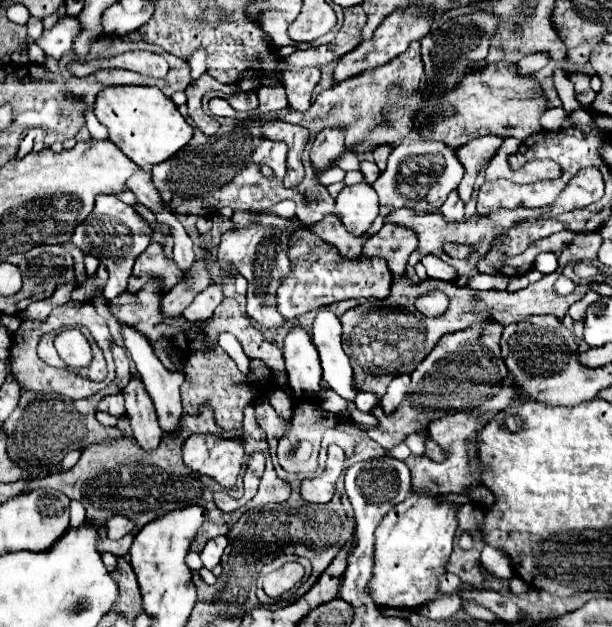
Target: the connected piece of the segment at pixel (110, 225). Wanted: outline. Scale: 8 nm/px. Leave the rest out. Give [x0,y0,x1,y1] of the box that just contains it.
[72,195,152,297]

